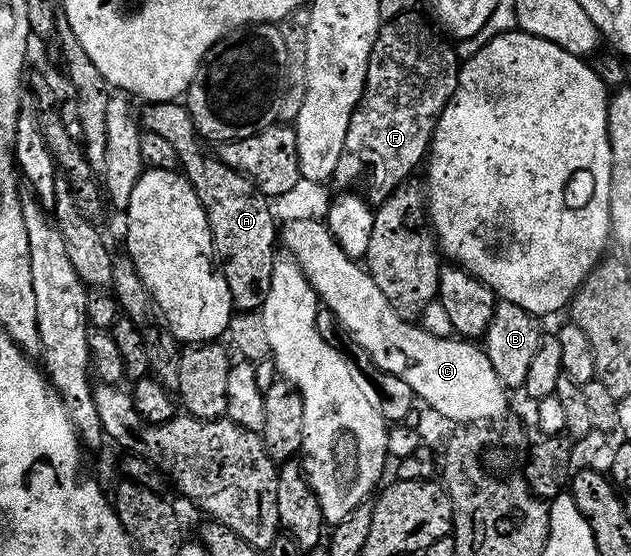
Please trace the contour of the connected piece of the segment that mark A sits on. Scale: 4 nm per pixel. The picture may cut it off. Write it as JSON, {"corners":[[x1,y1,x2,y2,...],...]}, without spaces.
{"corners":[[179,100,154,101,145,104,143,108,144,110,142,108,139,110,138,116,145,134,162,135,162,139,167,139,173,144,180,156,183,172,192,182,194,191,206,211,212,232,212,242,216,248,218,268,224,274,226,287,230,287,233,306,241,313,255,313,263,310,266,299,270,296,270,283,274,283,274,267,278,260,278,252,276,253,278,225,276,229,276,217,272,214,271,207,268,206,271,205,269,198,265,197,248,177,226,167,226,163,222,163,215,152,208,153,209,146,201,137,187,104]]}

